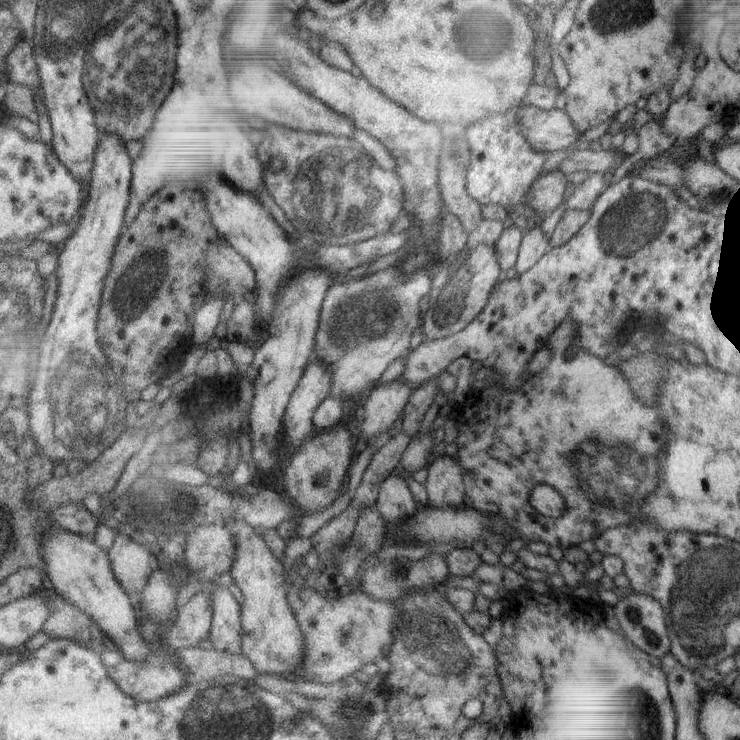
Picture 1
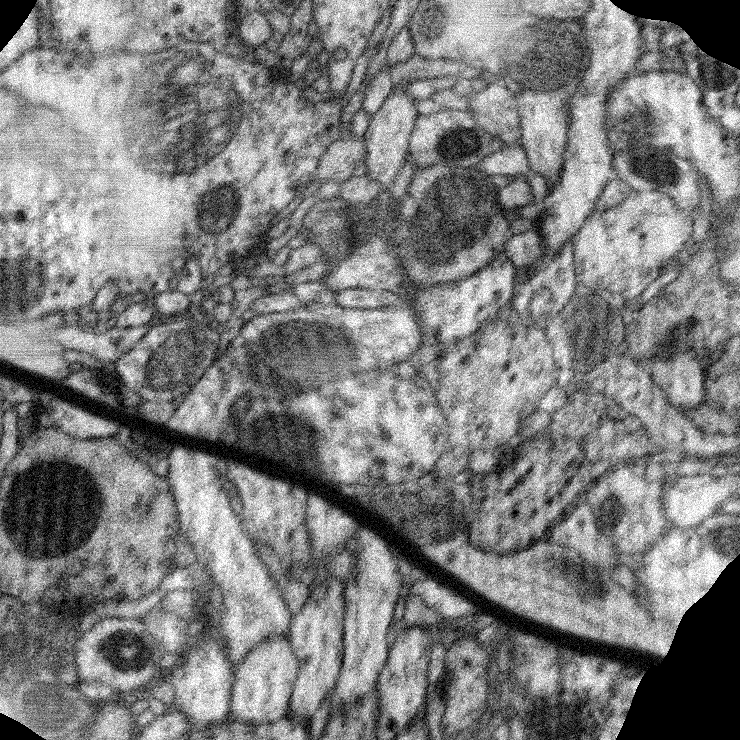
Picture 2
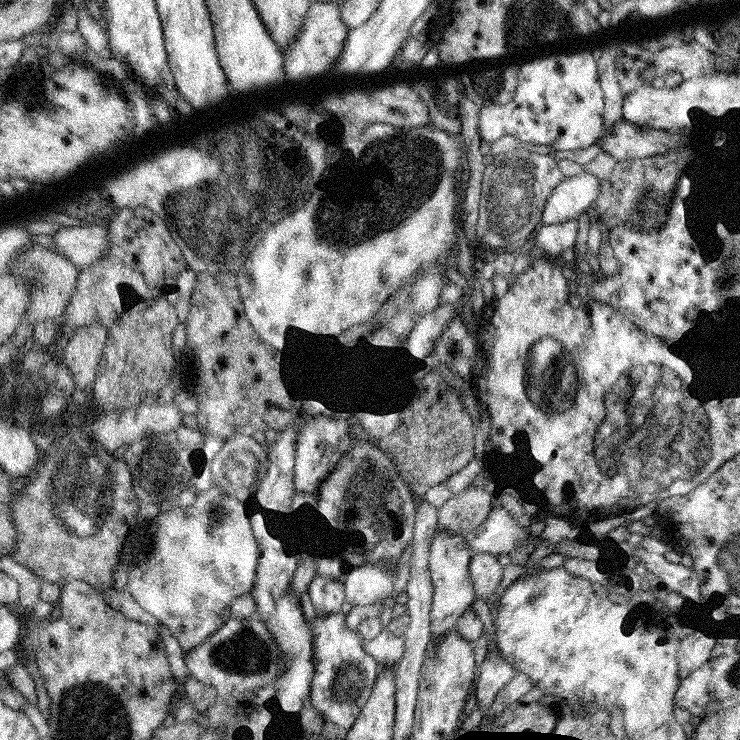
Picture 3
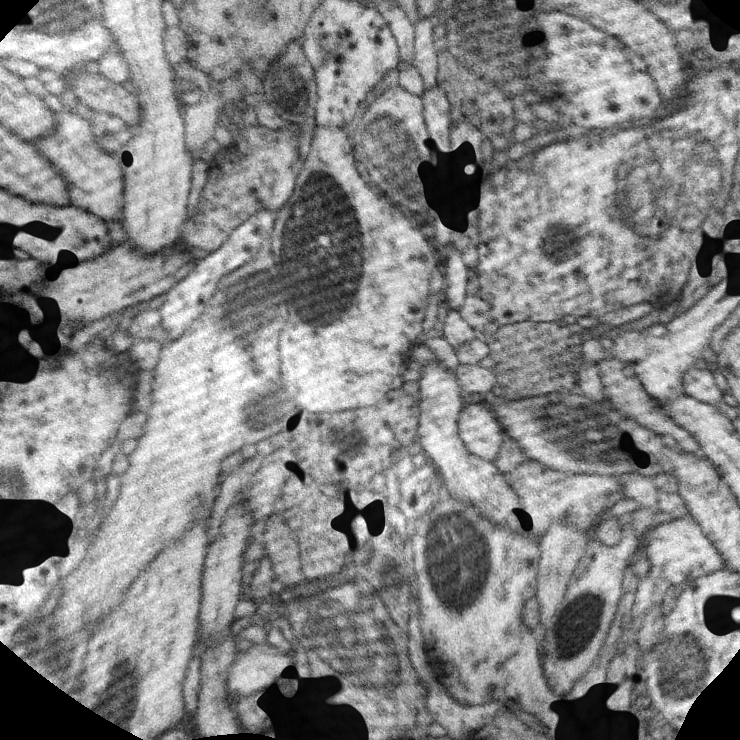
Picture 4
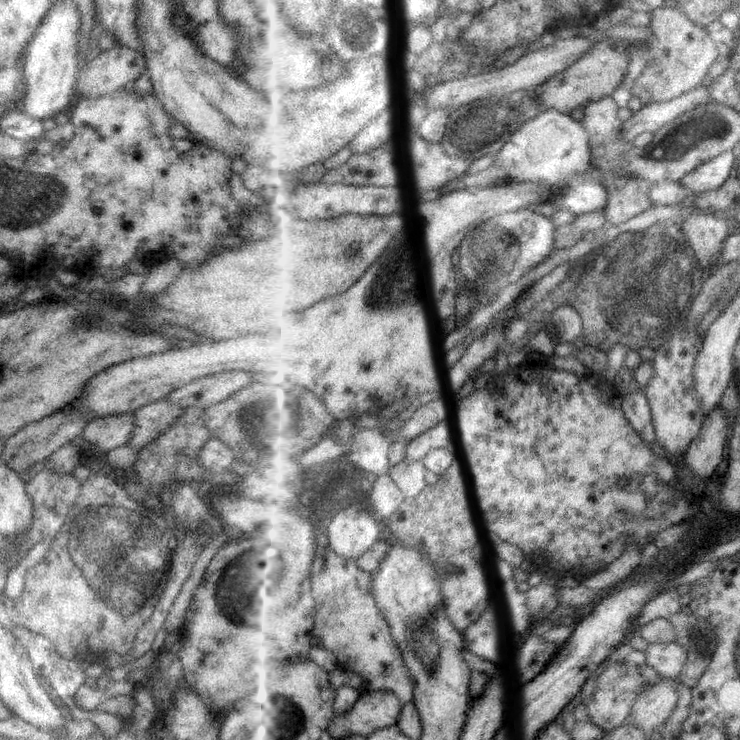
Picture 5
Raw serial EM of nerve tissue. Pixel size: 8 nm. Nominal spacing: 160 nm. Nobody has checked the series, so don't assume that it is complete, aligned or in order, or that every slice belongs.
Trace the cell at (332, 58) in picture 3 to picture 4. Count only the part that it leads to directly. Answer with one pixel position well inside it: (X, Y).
(96, 176)

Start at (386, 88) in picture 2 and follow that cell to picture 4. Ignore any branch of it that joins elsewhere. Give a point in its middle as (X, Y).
(699, 384)

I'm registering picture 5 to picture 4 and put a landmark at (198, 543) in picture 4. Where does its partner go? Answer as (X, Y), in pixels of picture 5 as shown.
(85, 370)

